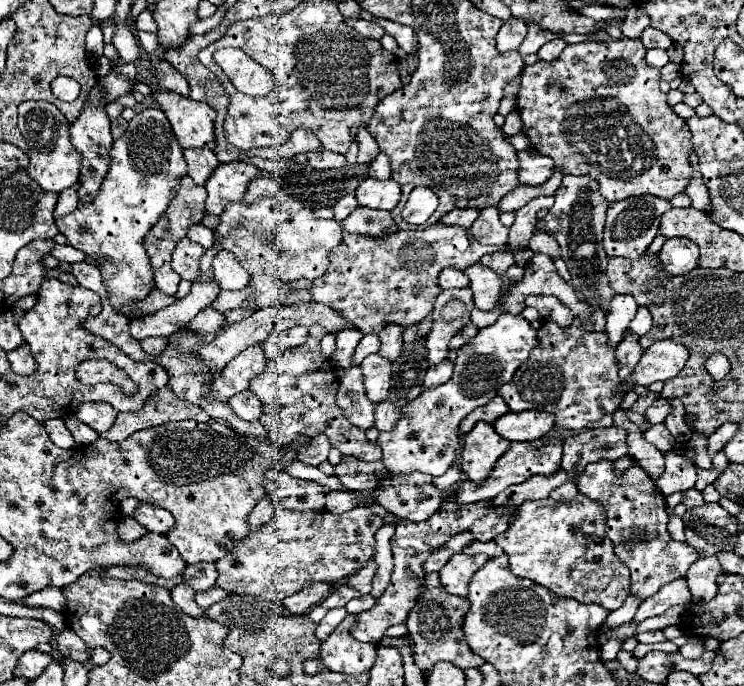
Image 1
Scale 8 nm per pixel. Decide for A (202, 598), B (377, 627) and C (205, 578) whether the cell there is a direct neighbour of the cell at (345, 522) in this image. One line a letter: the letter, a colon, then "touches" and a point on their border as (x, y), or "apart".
A: touches (222, 588)
B: touches (372, 512)
C: touches (217, 573)

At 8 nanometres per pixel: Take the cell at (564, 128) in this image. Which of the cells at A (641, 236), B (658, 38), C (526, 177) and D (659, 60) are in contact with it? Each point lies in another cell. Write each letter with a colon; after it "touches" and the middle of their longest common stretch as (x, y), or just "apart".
A: touches (641, 195)
B: touches (643, 43)
C: touches (544, 154)
D: touches (648, 63)

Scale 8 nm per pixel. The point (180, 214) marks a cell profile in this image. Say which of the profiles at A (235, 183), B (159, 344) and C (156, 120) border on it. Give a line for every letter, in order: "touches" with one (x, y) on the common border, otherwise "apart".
A: touches (205, 198)
B: apart
C: touches (153, 226)

